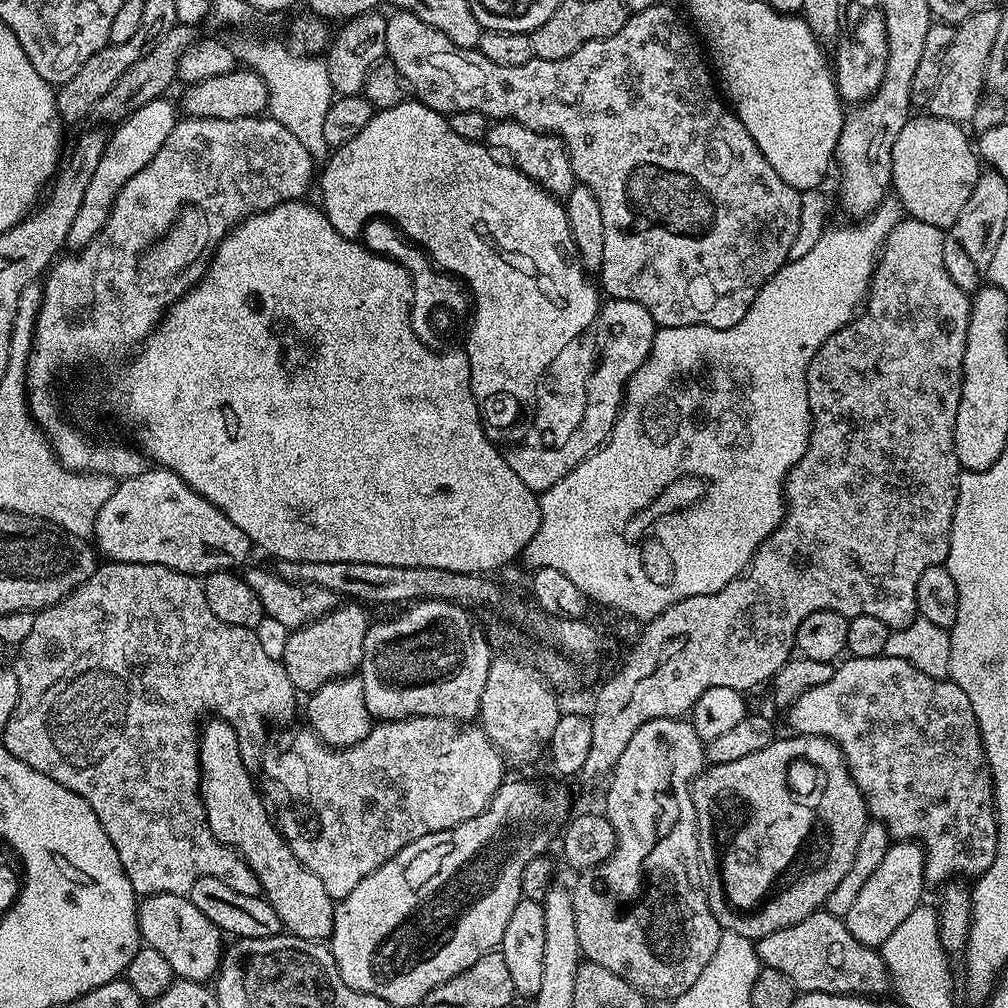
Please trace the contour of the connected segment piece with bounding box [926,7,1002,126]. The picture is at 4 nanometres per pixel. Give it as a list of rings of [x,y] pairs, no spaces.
[[[999,7],[982,10],[955,25],[954,42],[950,42],[942,62],[942,82],[938,82],[926,105],[927,115],[952,120],[961,126],[967,125],[967,120],[980,108],[980,95],[986,92],[990,50],[994,50],[994,41],[998,39],[1001,26],[1002,11]]]

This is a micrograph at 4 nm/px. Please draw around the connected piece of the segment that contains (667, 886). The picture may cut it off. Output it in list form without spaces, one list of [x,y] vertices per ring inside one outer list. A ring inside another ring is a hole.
[[[658,718],[638,726],[636,733],[628,742],[622,754],[612,765],[612,771],[607,777],[608,793],[604,796],[602,812],[607,816],[610,826],[616,835],[616,848],[604,862],[596,868],[581,871],[576,888],[571,889],[572,905],[574,906],[574,922],[578,926],[578,942],[581,953],[591,963],[598,966],[606,966],[606,970],[614,970],[618,978],[626,978],[630,986],[634,986],[649,1001],[665,1000],[671,1002],[677,1000],[706,970],[706,962],[714,958],[714,950],[718,950],[720,933],[722,931],[719,922],[714,918],[708,901],[708,890],[704,878],[704,869],[700,863],[700,839],[696,829],[696,815],[694,814],[694,802],[692,801],[692,781],[704,771],[706,761],[704,758],[705,741],[698,738],[698,734],[692,728],[691,723],[684,718]]]

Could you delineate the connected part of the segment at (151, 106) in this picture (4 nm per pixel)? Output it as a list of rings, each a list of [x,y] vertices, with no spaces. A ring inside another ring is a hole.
[[[168,98],[151,100],[143,104],[138,110],[129,112],[128,116],[115,125],[116,128],[105,139],[102,158],[98,158],[98,170],[94,170],[94,178],[90,178],[90,186],[82,194],[82,206],[78,206],[78,215],[74,218],[74,223],[70,226],[67,247],[72,250],[79,250],[101,230],[103,230],[118,194],[138,170],[142,170],[162,150],[162,142],[170,138],[170,130],[174,130],[178,119],[178,108],[172,104]]]

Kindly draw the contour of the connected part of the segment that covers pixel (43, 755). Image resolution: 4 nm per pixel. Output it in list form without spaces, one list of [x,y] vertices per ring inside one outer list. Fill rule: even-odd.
[[[104,562],[97,566],[94,574],[90,574],[90,578],[79,584],[65,600],[51,604],[48,608],[39,609],[35,613],[34,627],[30,629],[26,642],[19,644],[17,652],[20,653],[16,656],[14,671],[18,678],[18,702],[10,722],[6,722],[2,742],[6,750],[14,754],[14,758],[26,762],[26,766],[34,766],[34,770],[46,774],[46,778],[54,778],[54,782],[66,786],[66,790],[74,790],[74,794],[90,802],[90,810],[94,810],[98,822],[102,822],[102,830],[106,830],[114,850],[118,850],[118,858],[126,870],[126,878],[130,878],[137,897],[143,898],[154,894],[182,896],[188,893],[194,882],[198,882],[198,878],[218,878],[218,882],[226,882],[226,886],[238,890],[238,894],[261,895],[260,883],[254,870],[250,870],[248,863],[238,856],[233,848],[218,842],[218,838],[214,838],[206,822],[204,804],[200,801],[200,741],[198,739],[198,725],[209,714],[225,720],[238,734],[244,765],[250,770],[256,770],[261,767],[262,753],[265,751],[264,720],[291,718],[292,711],[296,708],[298,689],[290,682],[290,674],[286,674],[283,663],[269,658],[262,650],[262,645],[259,644],[253,629],[230,626],[214,618],[214,610],[210,610],[210,605],[206,602],[203,583],[197,577],[157,564]]]

